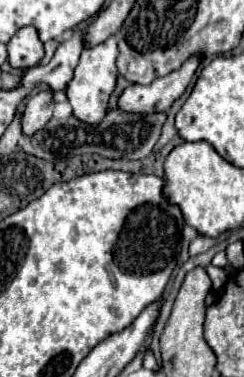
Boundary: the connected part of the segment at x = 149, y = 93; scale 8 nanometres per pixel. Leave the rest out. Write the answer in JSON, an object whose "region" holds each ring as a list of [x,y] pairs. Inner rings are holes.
{"region":[[[193,54],[181,70],[175,70],[163,78],[153,80],[147,86],[131,84],[119,98],[119,108],[125,112],[135,114],[149,114],[149,112],[163,112],[169,110],[171,104],[185,92],[195,70],[203,62],[203,54]]]}

